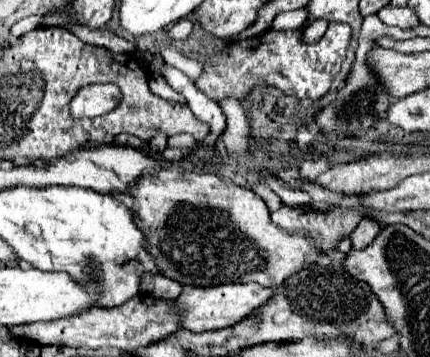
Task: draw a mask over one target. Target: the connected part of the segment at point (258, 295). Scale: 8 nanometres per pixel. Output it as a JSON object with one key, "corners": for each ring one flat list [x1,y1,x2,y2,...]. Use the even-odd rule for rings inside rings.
{"corners":[[228,283,218,287,184,287,182,295,178,297,178,309,182,309,184,329,192,333,204,333,204,331,216,331,232,327,240,321,244,321,248,315,252,315,256,309,260,309,264,303,268,303,274,295,274,289,258,287,258,283]]}

